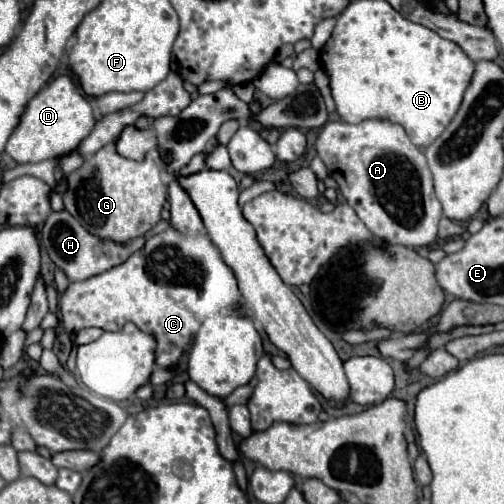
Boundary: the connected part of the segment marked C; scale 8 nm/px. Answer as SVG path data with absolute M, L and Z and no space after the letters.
M167 228L161 234L147 238L147 244L129 256L127 262L93 276L83 282L69 284L67 292L59 298L61 322L67 334L77 334L83 328L101 328L105 332L119 332L127 322L133 322L141 332L147 332L155 338L155 364L159 368L175 370L183 352L189 350L193 336L197 334L203 318L217 314L245 314L243 296L239 292L239 284L235 280L233 270L223 260L219 248L211 242L207 232L199 232L195 236L187 236L177 232L175 228Z

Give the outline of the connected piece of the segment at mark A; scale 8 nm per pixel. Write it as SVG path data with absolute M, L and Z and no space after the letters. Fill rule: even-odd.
M365 120L359 124L327 122L315 142L329 176L337 180L347 204L363 224L381 240L407 248L431 246L443 216L433 190L433 176L425 154L411 144L409 136L387 120Z

